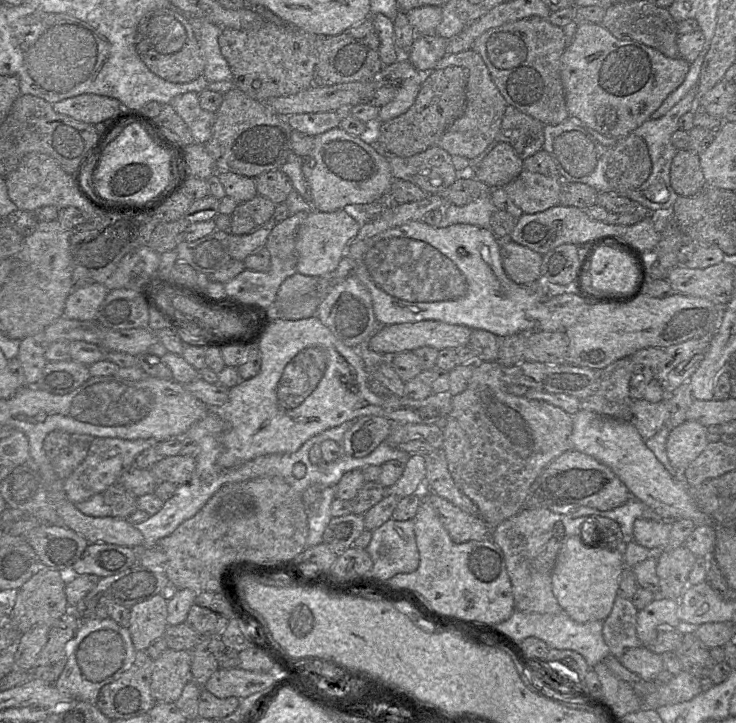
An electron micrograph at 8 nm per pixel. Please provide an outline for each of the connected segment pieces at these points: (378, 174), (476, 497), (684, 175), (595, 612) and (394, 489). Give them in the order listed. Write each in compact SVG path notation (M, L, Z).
M339 126L314 136L312 150L303 157L302 172L309 186L312 209L320 212L354 209L382 200L388 196L393 180L385 153Z
M479 361L476 363L473 374L464 391L452 397L451 411L443 422L443 445L448 470L459 489L478 507L479 516L493 529L504 520L517 514L525 504L533 482L542 470L555 458L572 449L571 435L573 430L572 416L559 407L539 400L527 399L525 396L516 396L505 391L503 383L503 366L497 361Z
M689 150L676 152L670 166L670 185L681 197L695 195L706 186L699 154Z
M570 536L558 552L552 571L552 592L564 613L577 623L604 621L610 614L619 577L625 567L621 550L609 550L605 543L585 544L581 536Z
M410 456L398 481L390 487L385 487L385 496L396 495L399 498L403 498L411 494L420 493L424 488L425 476L425 456Z

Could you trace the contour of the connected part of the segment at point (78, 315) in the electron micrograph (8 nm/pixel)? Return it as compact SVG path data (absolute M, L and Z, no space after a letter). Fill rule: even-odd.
M100 283L72 290L65 301L63 316L79 321L95 320L97 311L107 293L107 286Z

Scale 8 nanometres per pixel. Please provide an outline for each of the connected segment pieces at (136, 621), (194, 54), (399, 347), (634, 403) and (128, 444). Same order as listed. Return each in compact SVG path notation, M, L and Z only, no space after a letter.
M163 594L155 595L130 608L128 629L137 651L146 651L154 641L163 637L167 626L167 599Z
M175 7L153 9L141 18L136 29L135 48L148 69L165 81L189 83L204 71L205 62L188 16Z
M421 320L383 326L369 338L369 346L386 356L413 352L424 346L457 349L468 345L471 333L472 329L465 325Z
M644 399L631 400L631 423L645 441L653 437L664 426L668 426L669 401L650 403Z
M95 438L87 450L85 460L74 472L63 480L64 489L70 502L78 504L96 494L103 494L111 485L118 482L121 474L133 465L134 459L142 451L153 447L156 441L137 439L124 440L120 438Z

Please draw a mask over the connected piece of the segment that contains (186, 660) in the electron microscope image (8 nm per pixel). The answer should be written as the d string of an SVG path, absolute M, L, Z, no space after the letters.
M166 649L157 659L153 659L151 691L156 702L175 703L185 685L190 681L191 651Z

